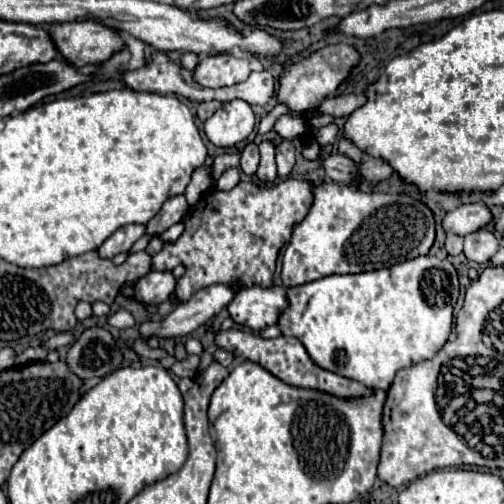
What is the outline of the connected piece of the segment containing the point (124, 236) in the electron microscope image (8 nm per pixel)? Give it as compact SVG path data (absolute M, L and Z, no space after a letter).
M125 225L121 227L119 231L115 231L97 251L101 257L107 257L107 259L113 259L117 253L123 253L123 251L129 251L131 245L141 237L145 235L145 225Z

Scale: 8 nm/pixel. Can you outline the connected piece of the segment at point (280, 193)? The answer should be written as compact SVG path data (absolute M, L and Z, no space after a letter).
M295 179L267 187L241 181L231 191L207 191L201 195L191 219L185 219L183 235L175 243L165 243L163 249L153 255L153 269L171 271L177 263L187 267L177 285L177 297L183 303L189 301L193 293L213 283L231 285L239 279L243 287L271 287L279 249L291 239L293 225L303 221L311 201L311 183Z

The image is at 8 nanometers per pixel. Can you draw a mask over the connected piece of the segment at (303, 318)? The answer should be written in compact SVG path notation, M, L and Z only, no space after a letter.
M425 255L389 269L357 275L329 275L295 289L287 289L287 297L289 307L277 323L283 335L293 335L303 341L307 353L319 367L355 379L365 387L387 391L399 369L433 359L433 355L437 355L437 351L447 343L453 325L453 307L459 297L459 279L455 267L447 259L441 261L433 255Z

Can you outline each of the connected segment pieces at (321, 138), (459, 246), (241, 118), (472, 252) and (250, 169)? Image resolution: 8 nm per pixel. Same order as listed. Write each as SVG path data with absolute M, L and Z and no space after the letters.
M331 123L322 127L316 134L315 139L320 146L334 144L339 131L340 129L334 123Z
M447 233L445 239L445 249L449 255L459 255L463 251L463 237L455 235L455 233Z
M233 99L205 121L205 135L215 147L235 147L245 141L255 127L255 115L247 101Z
M481 229L465 237L465 257L473 263L487 263L497 249L499 249L499 241L491 231Z
M249 143L243 151L241 151L241 163L239 163L239 167L241 167L241 171L245 173L245 175L255 175L255 171L257 171L257 167L259 167L259 149L257 149L257 145L255 143Z

